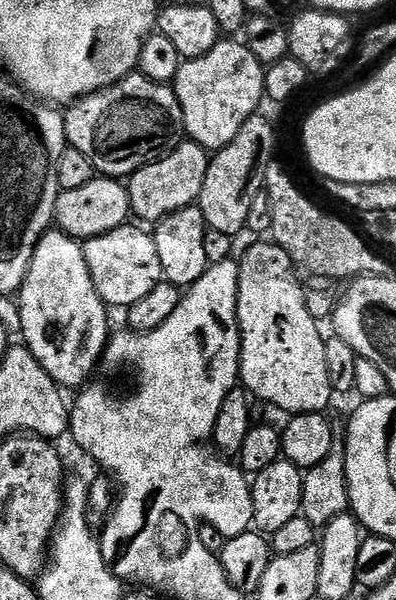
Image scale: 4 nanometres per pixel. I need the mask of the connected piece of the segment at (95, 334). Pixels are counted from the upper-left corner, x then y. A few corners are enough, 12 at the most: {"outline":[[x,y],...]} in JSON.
{"outline":[[39,236],[18,297],[23,342],[83,386],[108,309],[81,244]]}

